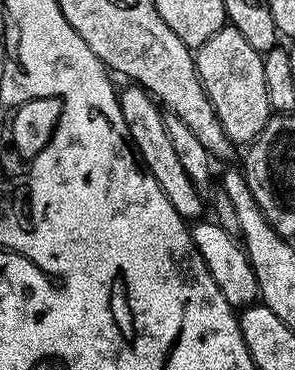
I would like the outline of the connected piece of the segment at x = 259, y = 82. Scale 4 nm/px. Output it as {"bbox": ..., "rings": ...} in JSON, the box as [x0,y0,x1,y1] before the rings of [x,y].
{"bbox":[196,23,272,147],"rings":[[[229,23],[196,51],[198,77],[206,98],[212,103],[228,139],[238,147],[249,146],[251,141],[257,139],[272,116],[268,86],[264,84],[262,58],[263,54],[255,51],[248,39],[244,39],[244,35],[240,35],[240,31]]]}

